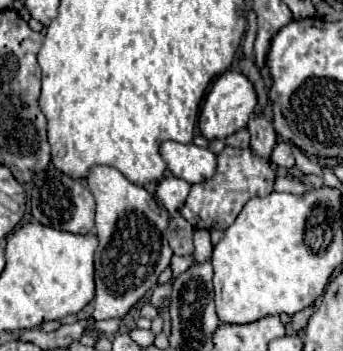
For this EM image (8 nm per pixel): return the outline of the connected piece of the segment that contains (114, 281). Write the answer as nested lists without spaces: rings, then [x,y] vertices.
[[[93,167],[87,183],[97,201],[95,231],[99,239],[95,251],[93,319],[103,321],[127,315],[157,285],[159,275],[169,267],[173,251],[165,239],[167,211],[143,187],[127,181],[113,167]]]

